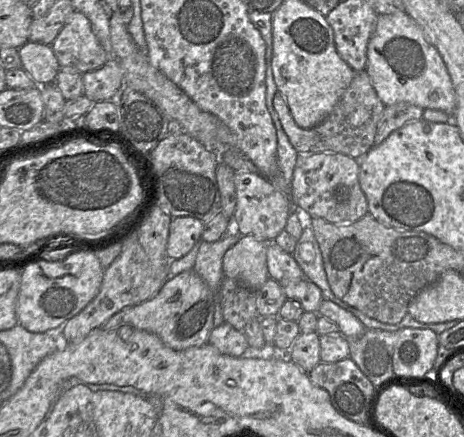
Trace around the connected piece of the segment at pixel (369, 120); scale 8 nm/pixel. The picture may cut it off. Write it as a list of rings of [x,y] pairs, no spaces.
[[[365,70],[355,72],[350,85],[330,115],[311,129],[297,126],[283,95],[278,91],[274,96],[273,105],[285,134],[298,153],[337,152],[348,155],[357,161],[365,157],[374,146],[378,122],[385,109],[385,105],[379,99]]]

